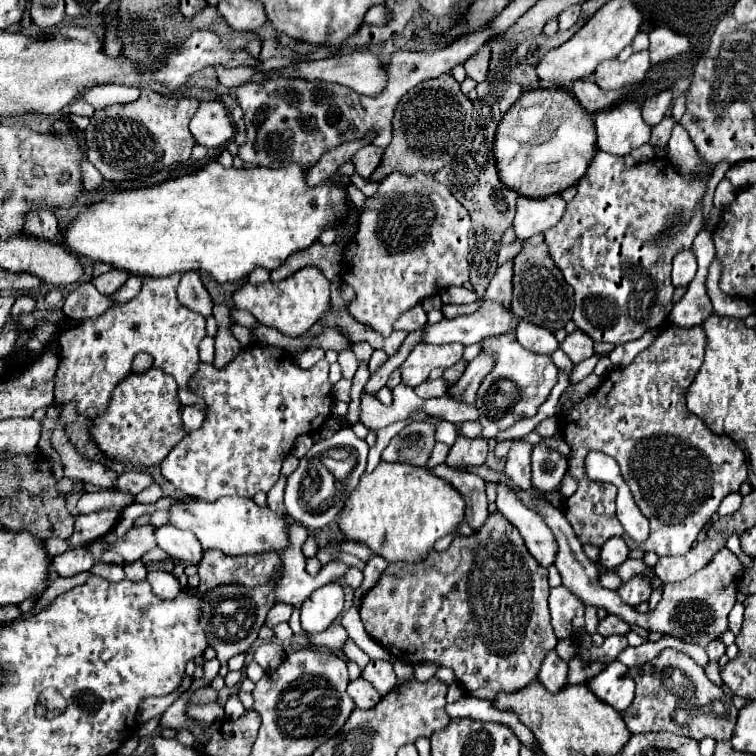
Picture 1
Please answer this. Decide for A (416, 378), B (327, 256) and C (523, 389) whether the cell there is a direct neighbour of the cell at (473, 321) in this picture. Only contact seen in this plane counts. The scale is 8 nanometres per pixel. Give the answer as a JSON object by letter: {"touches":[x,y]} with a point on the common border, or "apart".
{"A":{"touches":[442,344]},"B":"apart","C":{"touches":[496,335]}}

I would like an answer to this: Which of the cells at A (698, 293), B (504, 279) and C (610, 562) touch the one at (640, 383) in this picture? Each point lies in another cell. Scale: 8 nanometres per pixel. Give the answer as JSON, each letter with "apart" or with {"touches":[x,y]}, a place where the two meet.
{"A":{"touches":[682,327]},"B":"apart","C":{"touches":[623,540]}}

